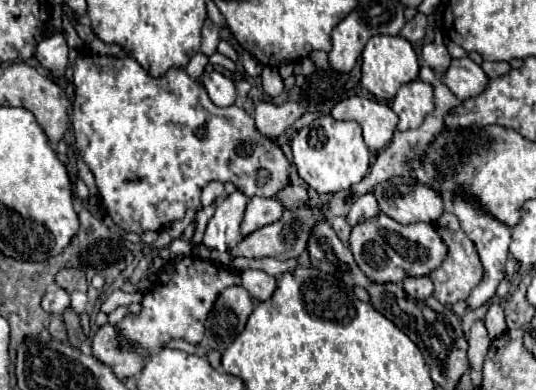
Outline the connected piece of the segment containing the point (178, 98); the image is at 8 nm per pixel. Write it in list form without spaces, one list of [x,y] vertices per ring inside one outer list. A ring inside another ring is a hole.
[[[79,52],[77,64],[73,70],[73,86],[75,86],[75,98],[73,98],[73,110],[71,110],[71,126],[75,132],[75,146],[77,146],[83,162],[89,166],[89,170],[95,176],[95,184],[97,184],[101,202],[103,202],[109,218],[125,232],[143,234],[147,230],[161,230],[161,228],[167,228],[171,222],[181,220],[189,208],[199,210],[201,208],[201,200],[199,200],[201,188],[205,184],[209,184],[211,180],[233,182],[237,186],[237,190],[245,192],[247,196],[267,196],[267,198],[273,198],[277,194],[277,190],[281,190],[289,182],[289,162],[287,162],[283,150],[279,146],[275,146],[273,140],[269,140],[257,132],[253,116],[249,116],[239,106],[227,106],[227,108],[215,106],[209,100],[205,86],[199,80],[189,78],[183,68],[171,68],[165,76],[153,78],[129,56],[101,56],[101,54],[91,54],[91,52]]]

